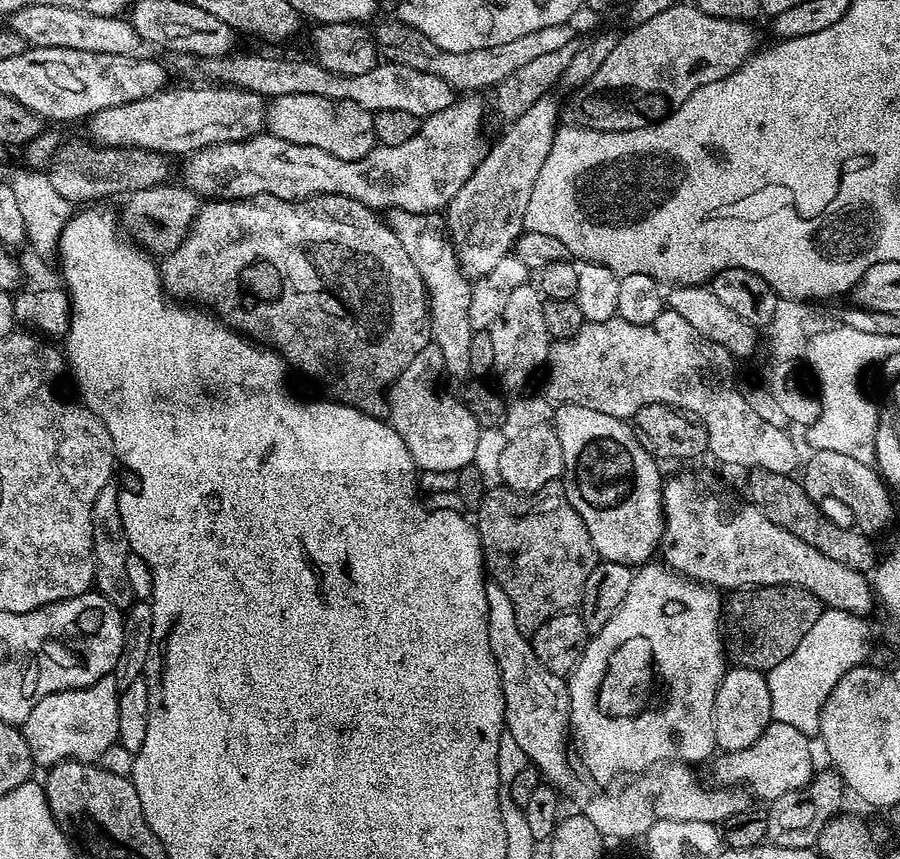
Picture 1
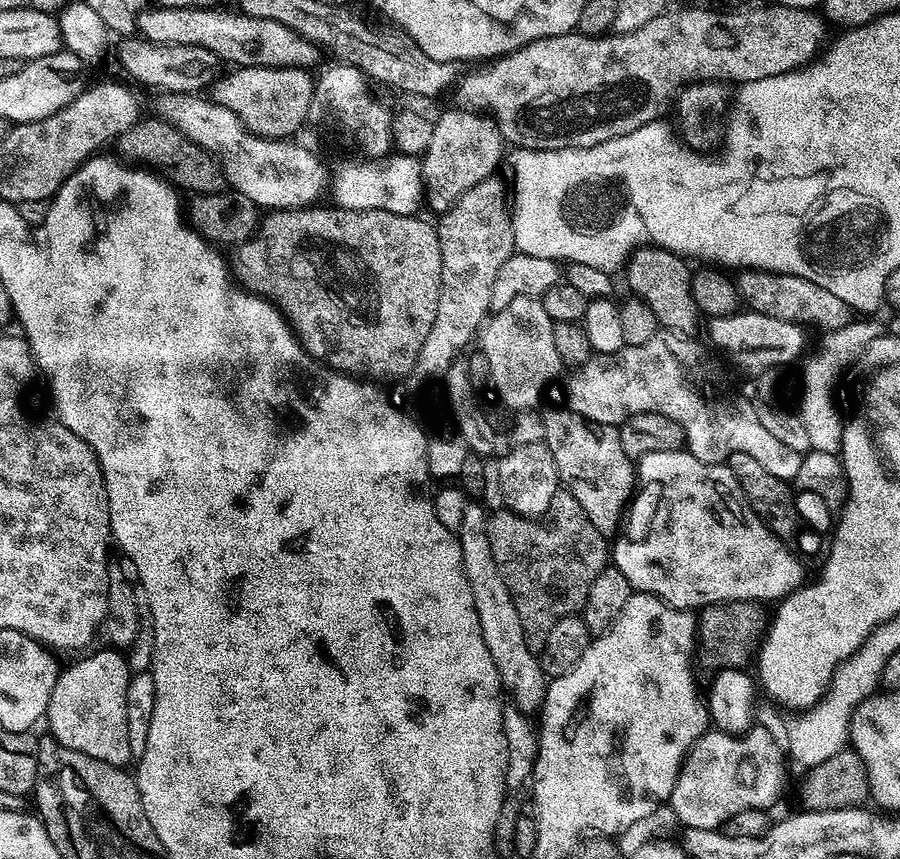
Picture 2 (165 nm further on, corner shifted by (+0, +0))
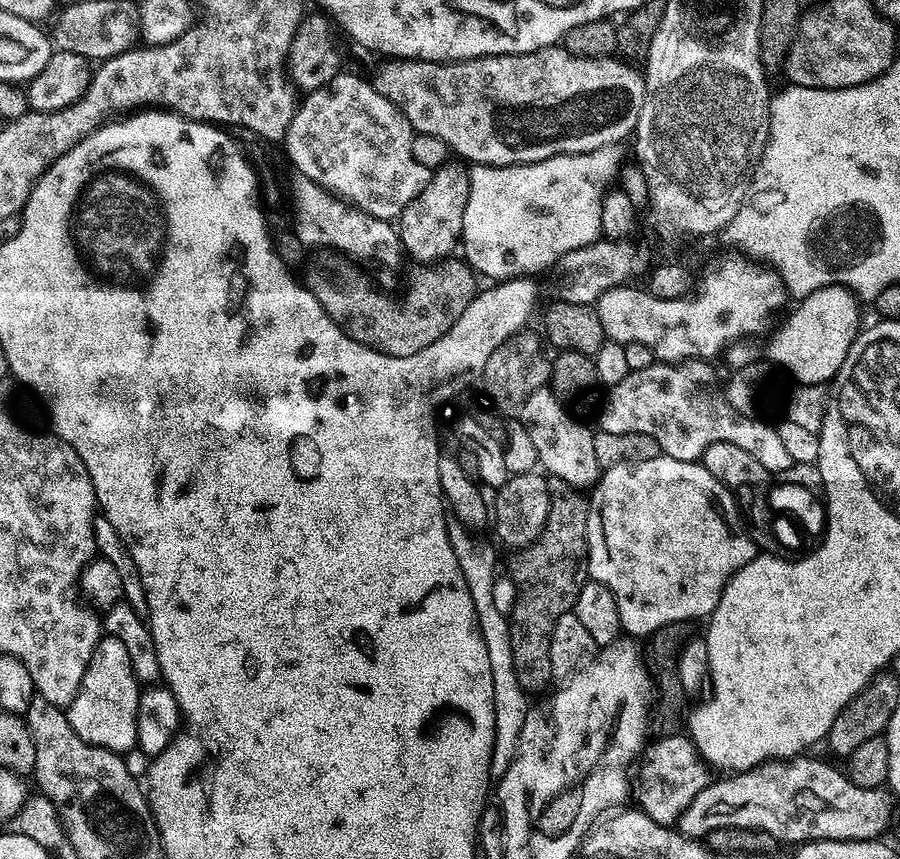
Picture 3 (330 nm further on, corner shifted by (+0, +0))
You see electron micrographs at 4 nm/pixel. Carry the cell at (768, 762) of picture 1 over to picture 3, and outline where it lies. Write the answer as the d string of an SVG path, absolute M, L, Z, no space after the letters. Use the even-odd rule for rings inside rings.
M687 735L653 739L645 747L634 776L634 800L636 796L640 803L637 804L639 811L645 812L659 824L675 825L686 806L690 806L690 802L694 802L694 798L698 798L700 791L710 783L708 772L710 773L708 761L700 756L696 745Z

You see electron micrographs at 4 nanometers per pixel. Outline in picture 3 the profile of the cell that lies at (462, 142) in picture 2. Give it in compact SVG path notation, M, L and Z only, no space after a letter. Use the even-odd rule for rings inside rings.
M449 160L435 169L427 186L404 207L398 217L398 231L403 249L419 263L435 263L449 257L459 245L462 234L462 216L469 201L471 173L465 163Z

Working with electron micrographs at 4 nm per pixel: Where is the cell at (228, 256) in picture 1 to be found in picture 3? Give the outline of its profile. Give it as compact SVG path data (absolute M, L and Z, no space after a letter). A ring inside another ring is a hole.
M316 250L311 254L313 256L309 255L303 265L303 268L305 267L304 276L302 275L303 287L312 291L314 298L318 298L318 302L324 307L328 317L338 324L347 336L362 342L367 348L384 352L388 356L418 354L418 350L430 346L430 342L438 342L438 338L442 338L442 334L446 334L450 330L450 326L454 326L454 322L458 322L458 318L462 318L462 310L466 310L466 306L470 306L470 302L476 297L478 291L477 273L460 258L457 260L445 258L435 263L416 266L416 269L408 276L404 297L400 301L396 301L394 297L379 292L372 285L371 278L359 268L361 265L355 259L335 250Z

